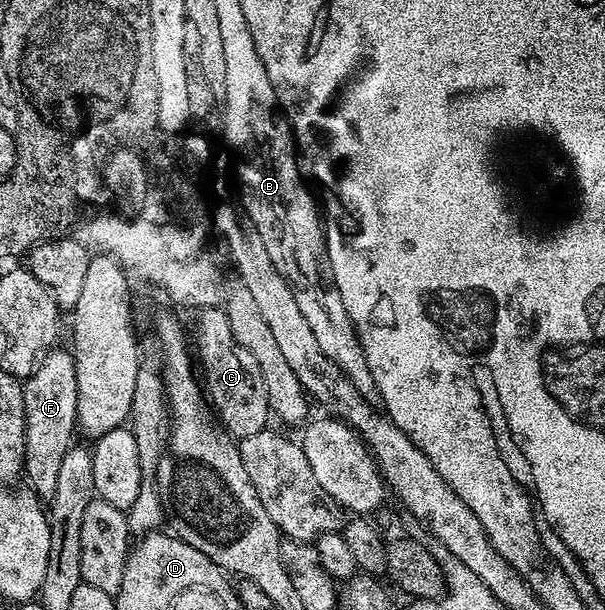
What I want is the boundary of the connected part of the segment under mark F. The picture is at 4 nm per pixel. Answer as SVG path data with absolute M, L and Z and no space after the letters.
M52 349L40 358L36 368L26 376L23 383L25 397L25 461L23 475L32 491L44 501L53 497L53 489L57 489L57 476L61 470L61 457L69 453L73 446L74 435L77 435L77 369L75 356L70 350Z

